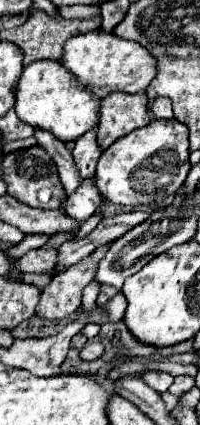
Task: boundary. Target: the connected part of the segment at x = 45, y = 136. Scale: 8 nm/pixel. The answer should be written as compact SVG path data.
M36 130L34 132L38 144L52 156L52 160L56 162L58 166L58 174L60 174L60 180L64 184L64 190L66 194L70 196L72 192L78 190L78 184L82 184L82 176L78 176L78 168L74 164L74 158L72 158L72 152L64 146L64 142L58 142L50 132L42 132L42 130Z

